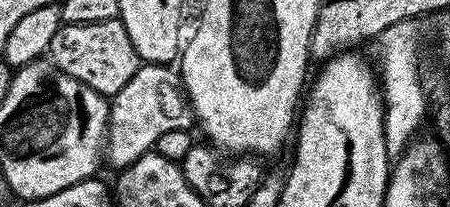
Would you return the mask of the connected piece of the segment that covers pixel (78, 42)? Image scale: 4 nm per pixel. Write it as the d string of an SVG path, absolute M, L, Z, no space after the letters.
M120 17L99 20L99 24L62 24L47 54L67 76L75 76L75 80L87 84L87 88L95 88L95 92L106 96L120 92L123 84L135 76L139 65L135 44L131 44L131 36L127 36L127 28Z

